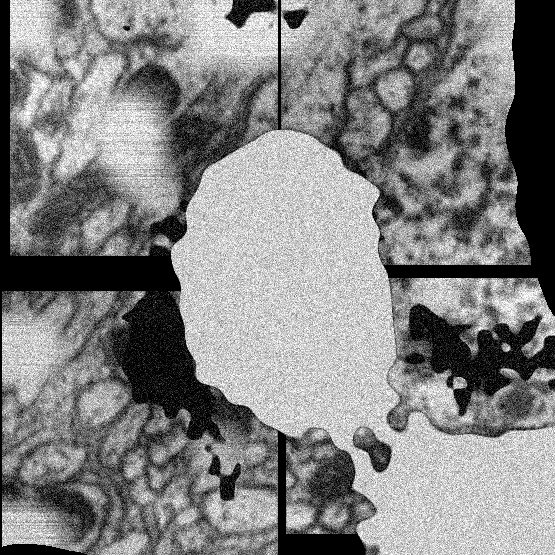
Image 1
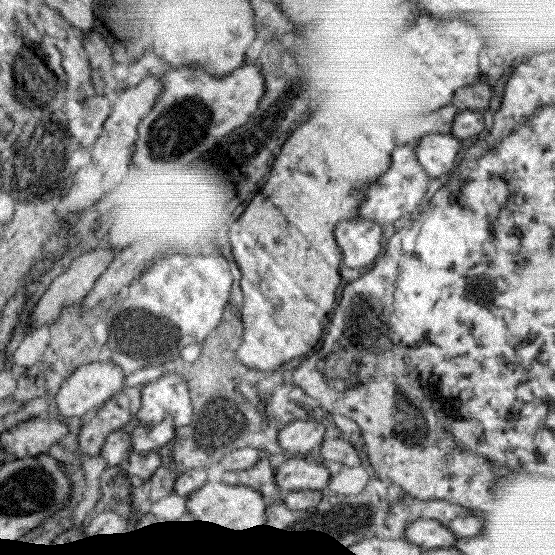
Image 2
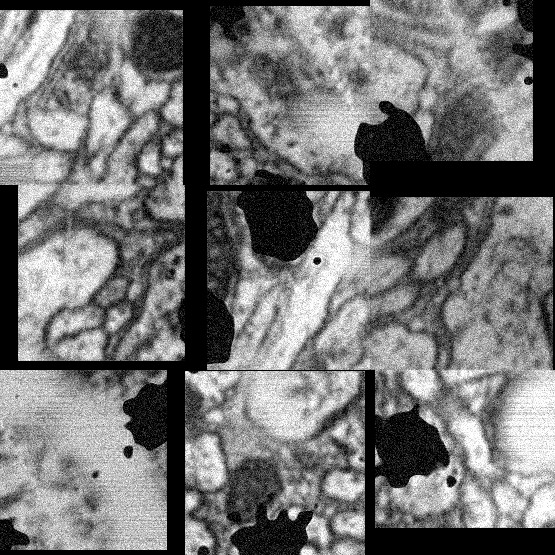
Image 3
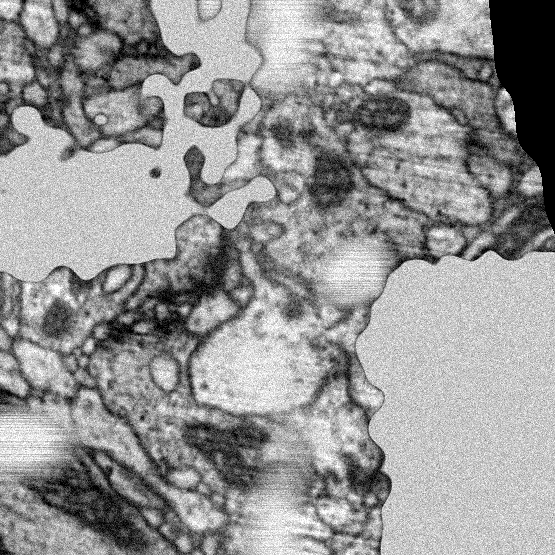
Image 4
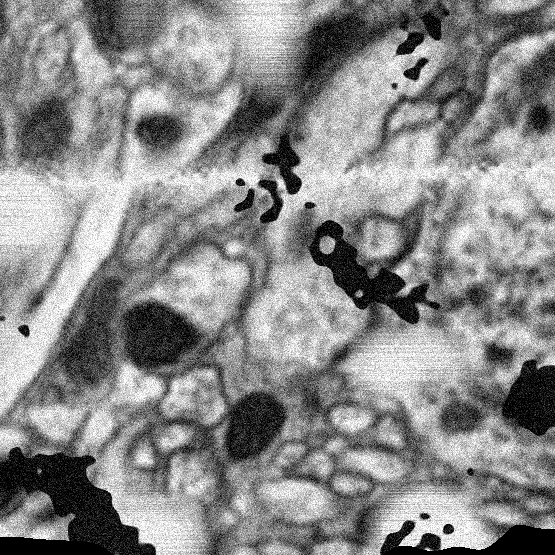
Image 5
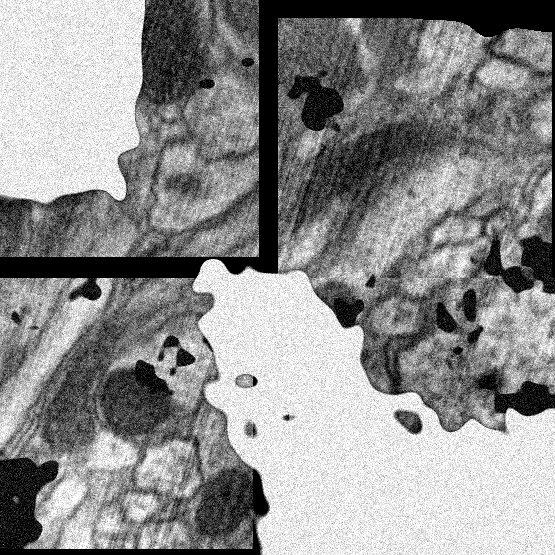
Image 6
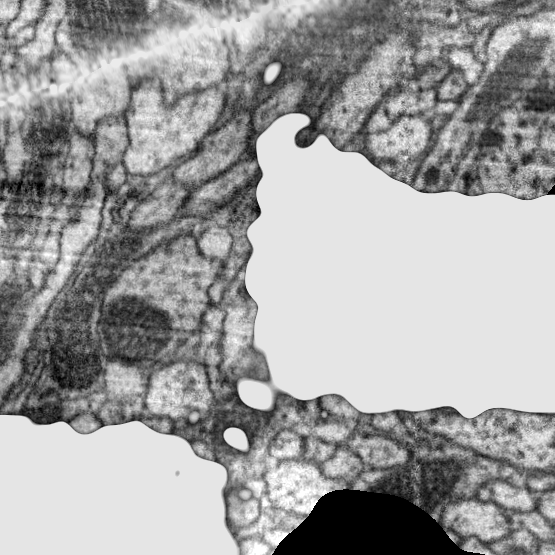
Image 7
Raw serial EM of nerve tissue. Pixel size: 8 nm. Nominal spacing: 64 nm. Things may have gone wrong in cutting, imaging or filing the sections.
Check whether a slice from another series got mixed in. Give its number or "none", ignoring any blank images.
4

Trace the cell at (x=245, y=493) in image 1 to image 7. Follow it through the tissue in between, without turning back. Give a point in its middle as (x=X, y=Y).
(x=297, y=486)

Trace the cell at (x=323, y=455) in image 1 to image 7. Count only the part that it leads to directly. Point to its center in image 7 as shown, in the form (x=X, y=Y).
(x=344, y=465)

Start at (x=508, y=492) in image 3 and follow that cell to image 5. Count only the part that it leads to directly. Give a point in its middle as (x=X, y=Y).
(x=114, y=103)

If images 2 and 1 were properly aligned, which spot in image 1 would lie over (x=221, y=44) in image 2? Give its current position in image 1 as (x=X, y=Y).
(x=167, y=16)

